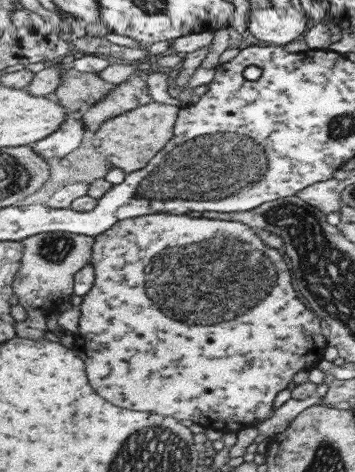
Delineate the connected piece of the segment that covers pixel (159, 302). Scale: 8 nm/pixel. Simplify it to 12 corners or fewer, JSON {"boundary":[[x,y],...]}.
{"boundary":[[242,222],[95,237],[73,348],[115,406],[238,433],[327,344]]}

